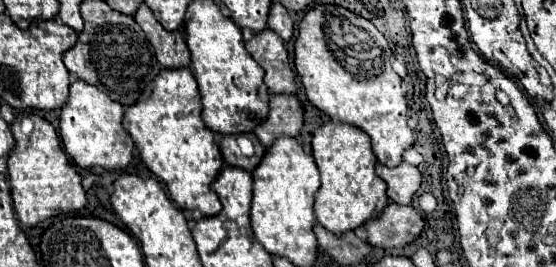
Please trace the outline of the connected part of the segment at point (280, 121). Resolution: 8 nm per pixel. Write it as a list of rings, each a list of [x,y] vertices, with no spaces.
[[[275,95],[269,97],[269,117],[253,129],[253,133],[259,137],[263,145],[271,145],[279,135],[299,135],[299,129],[303,125],[303,111],[299,101],[293,95]]]

